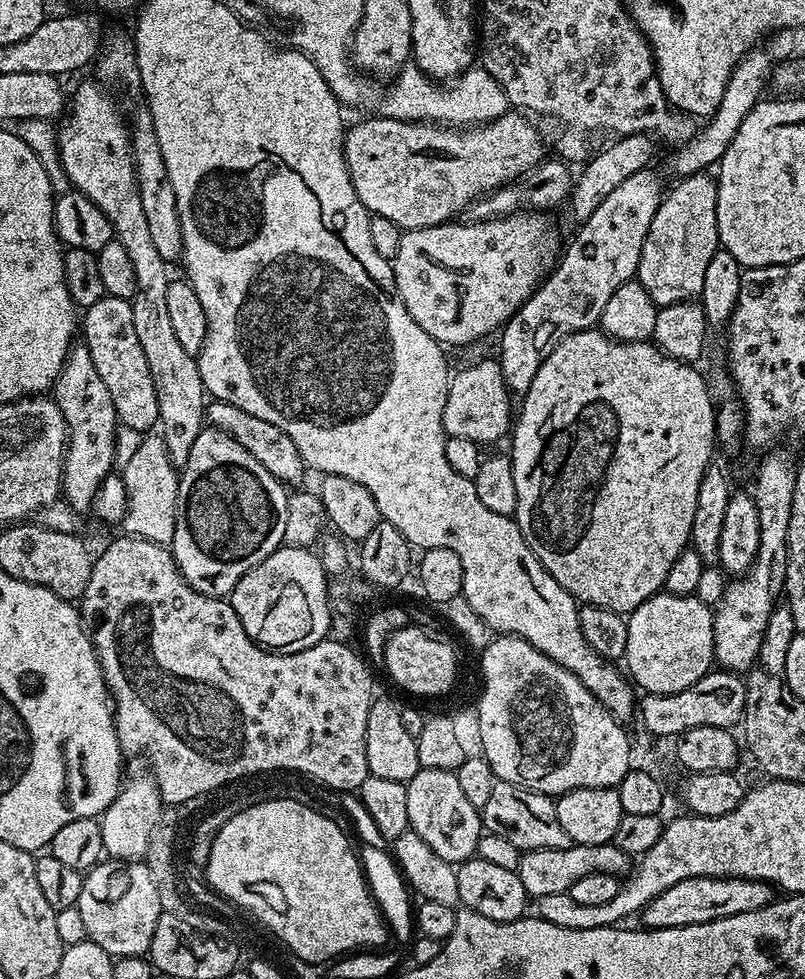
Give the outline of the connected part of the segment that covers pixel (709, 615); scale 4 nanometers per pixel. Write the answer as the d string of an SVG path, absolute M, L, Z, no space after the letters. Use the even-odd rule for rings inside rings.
M661 590L655 596L651 596L646 602L642 602L642 606L635 608L627 617L628 633L626 634L626 650L624 651L623 663L625 665L628 664L628 668L626 667L627 675L637 689L644 688L640 690L643 690L645 693L678 694L678 690L686 690L690 686L694 686L694 682L698 682L698 678L702 678L707 672L713 671L716 658L714 654L714 622L712 621L714 612L711 607L707 608L700 599L701 597L699 595L675 596L674 594Z

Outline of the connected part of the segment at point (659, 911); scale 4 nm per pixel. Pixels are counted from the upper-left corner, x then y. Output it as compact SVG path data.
M737 876L682 878L682 882L674 882L670 890L662 890L662 894L651 900L638 914L638 920L644 923L641 925L645 929L694 926L702 922L714 922L718 918L730 918L734 914L750 914L750 910L762 910L773 899L773 885L765 880Z

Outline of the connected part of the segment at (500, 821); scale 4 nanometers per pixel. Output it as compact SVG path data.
M497 780L494 791L490 793L482 809L482 824L487 831L502 834L502 838L514 842L514 846L524 852L533 852L539 848L569 848L573 843L570 834L562 830L562 822L558 822L553 797L505 780Z

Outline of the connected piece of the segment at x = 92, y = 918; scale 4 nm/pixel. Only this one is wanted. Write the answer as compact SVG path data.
M101 859L84 873L82 894L78 894L75 907L82 914L88 937L113 958L145 955L162 913L153 875L140 860Z

